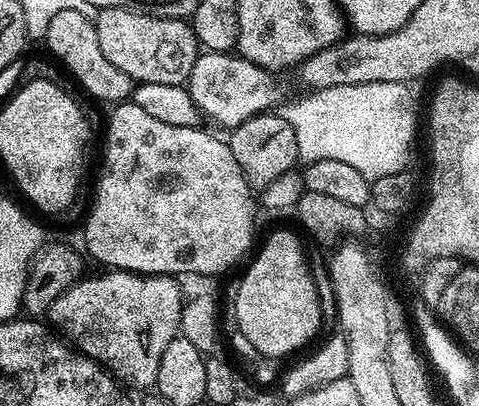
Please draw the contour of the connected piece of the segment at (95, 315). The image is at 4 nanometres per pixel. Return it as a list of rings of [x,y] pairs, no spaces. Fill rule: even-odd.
[[[106,269],[101,273],[103,275],[87,274],[79,278],[63,295],[56,297],[48,312],[49,322],[59,332],[67,331],[69,342],[83,355],[109,369],[115,379],[123,384],[131,383],[134,387],[153,388],[160,373],[160,357],[164,357],[168,341],[180,335],[184,291],[178,288],[179,280],[169,275],[140,275],[117,269]]]

